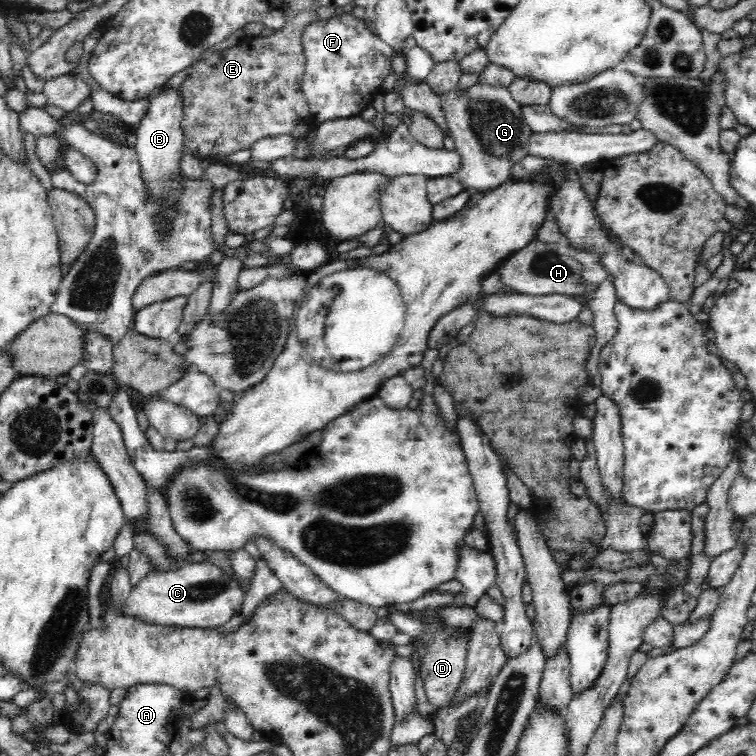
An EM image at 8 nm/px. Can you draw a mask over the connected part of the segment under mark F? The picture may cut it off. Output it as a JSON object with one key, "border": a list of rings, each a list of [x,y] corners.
{"border":[[[338,14],[332,20],[310,22],[301,34],[306,55],[301,91],[308,101],[315,125],[324,120],[359,116],[370,104],[378,102],[382,81],[392,70],[394,50],[378,36],[372,36],[364,22],[348,14]]]}

